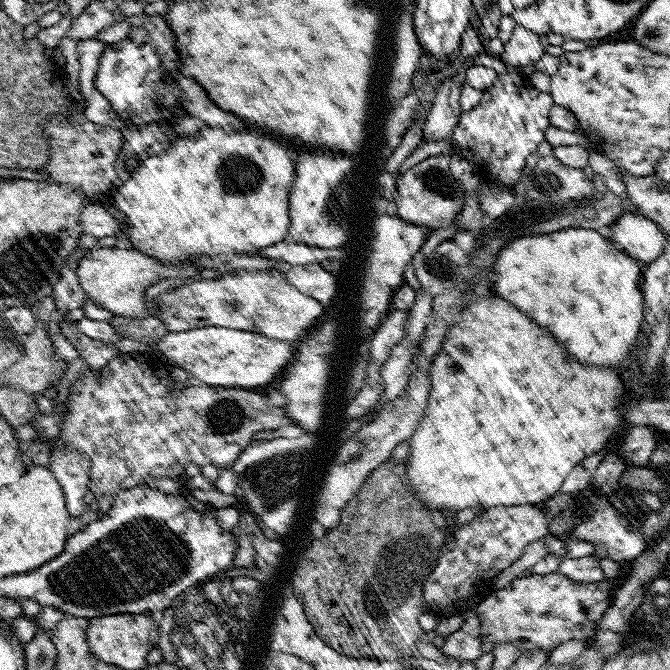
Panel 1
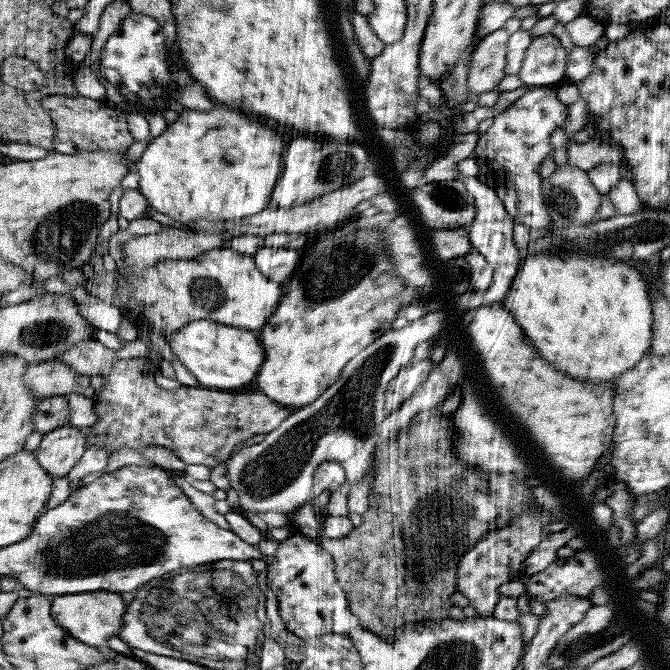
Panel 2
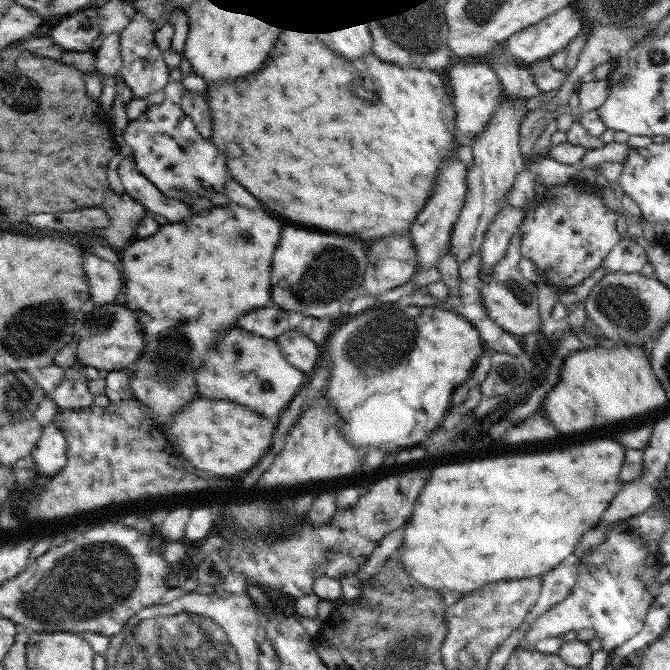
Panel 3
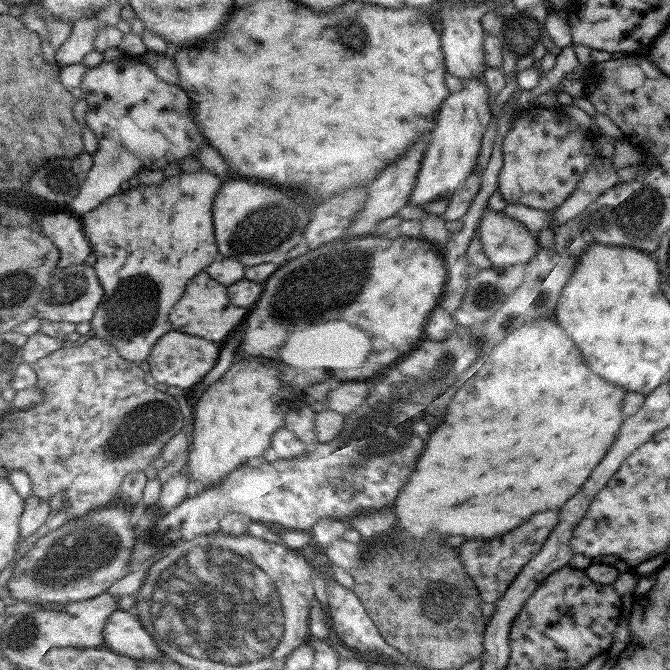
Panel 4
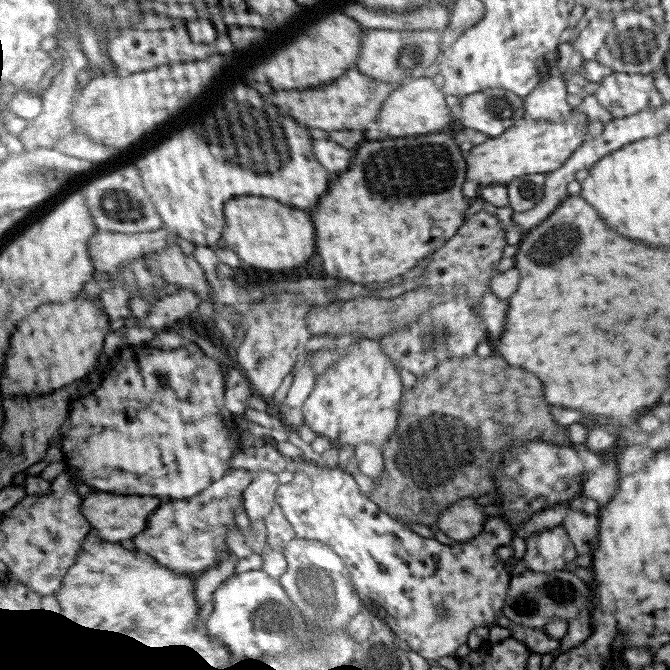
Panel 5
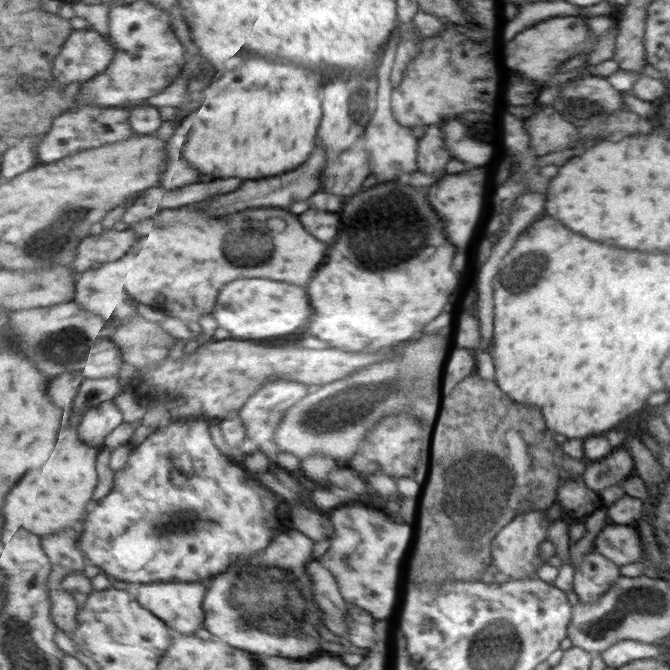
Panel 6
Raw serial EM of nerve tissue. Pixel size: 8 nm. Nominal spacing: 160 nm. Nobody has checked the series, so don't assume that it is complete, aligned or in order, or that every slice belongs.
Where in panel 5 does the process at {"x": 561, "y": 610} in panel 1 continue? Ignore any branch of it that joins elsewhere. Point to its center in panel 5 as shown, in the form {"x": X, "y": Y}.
{"x": 582, "y": 528}

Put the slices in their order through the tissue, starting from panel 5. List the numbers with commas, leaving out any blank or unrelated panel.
5, 6, 2, 1, 3, 4

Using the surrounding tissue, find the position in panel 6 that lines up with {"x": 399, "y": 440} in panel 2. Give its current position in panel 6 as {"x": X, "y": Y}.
{"x": 448, "y": 412}

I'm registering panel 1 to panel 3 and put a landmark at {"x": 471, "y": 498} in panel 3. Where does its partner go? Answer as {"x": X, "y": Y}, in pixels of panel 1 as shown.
{"x": 458, "y": 437}

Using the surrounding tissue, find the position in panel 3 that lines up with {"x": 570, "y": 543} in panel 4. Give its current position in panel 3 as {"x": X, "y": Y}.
{"x": 547, "y": 617}

